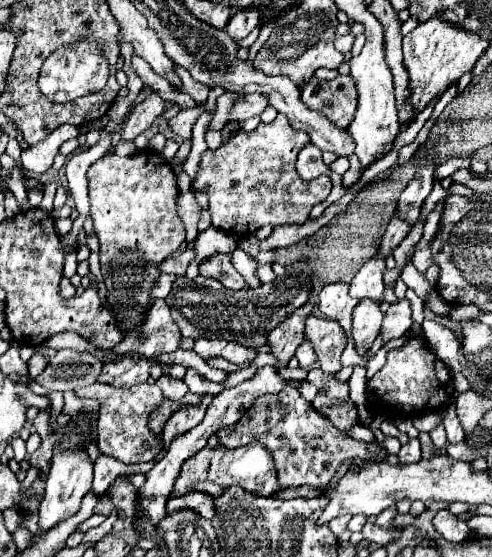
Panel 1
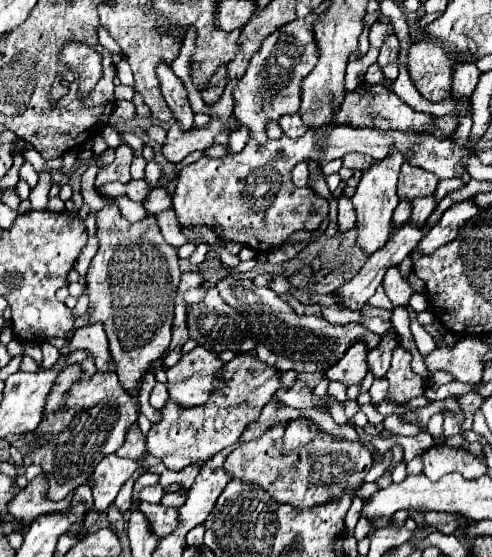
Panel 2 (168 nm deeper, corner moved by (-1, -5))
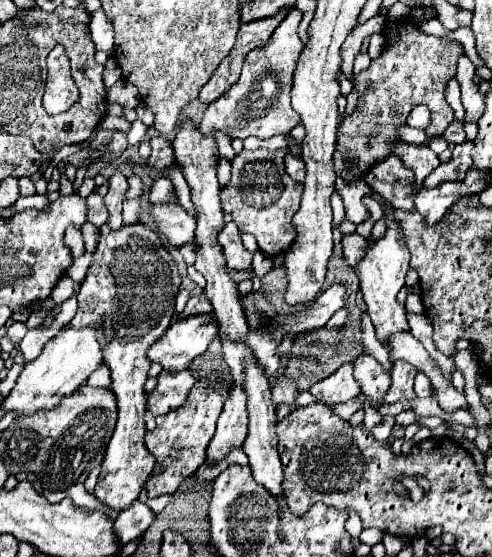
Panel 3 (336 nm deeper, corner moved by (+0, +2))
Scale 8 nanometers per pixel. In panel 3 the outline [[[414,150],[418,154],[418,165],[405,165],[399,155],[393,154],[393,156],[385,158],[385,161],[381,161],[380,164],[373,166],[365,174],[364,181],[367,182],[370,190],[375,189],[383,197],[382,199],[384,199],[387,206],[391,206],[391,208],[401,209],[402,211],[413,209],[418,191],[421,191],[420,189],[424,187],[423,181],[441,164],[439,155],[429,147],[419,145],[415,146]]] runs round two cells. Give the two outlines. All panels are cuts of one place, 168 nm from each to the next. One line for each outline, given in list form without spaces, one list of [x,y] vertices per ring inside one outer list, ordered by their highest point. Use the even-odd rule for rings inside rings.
[[[424,145],[415,146],[414,150],[418,154],[418,165],[407,165],[413,170],[415,175],[415,191],[421,191],[423,186],[423,181],[427,178],[430,173],[432,173],[441,164],[439,160],[439,155],[436,154],[429,147]]]
[[[399,155],[385,158],[380,164],[365,174],[364,181],[369,185],[370,190],[375,189],[387,206],[402,211],[409,211],[414,208],[414,200],[418,194],[413,184],[415,175]]]

